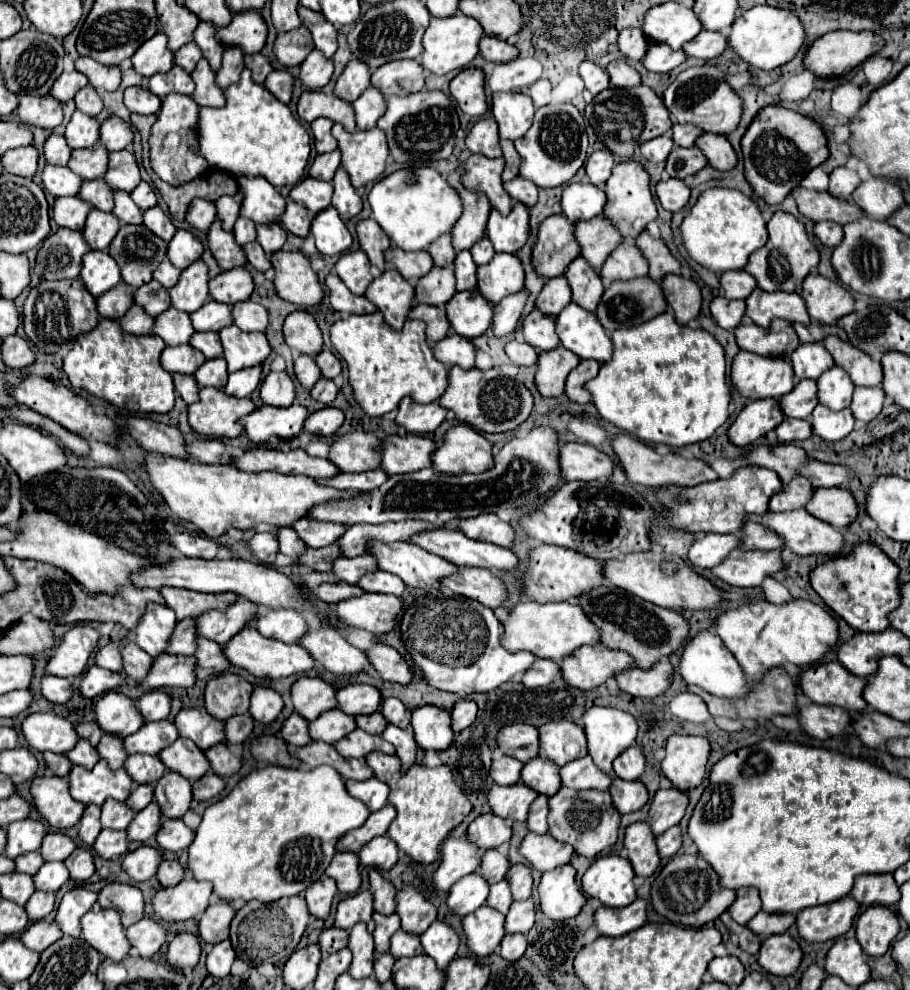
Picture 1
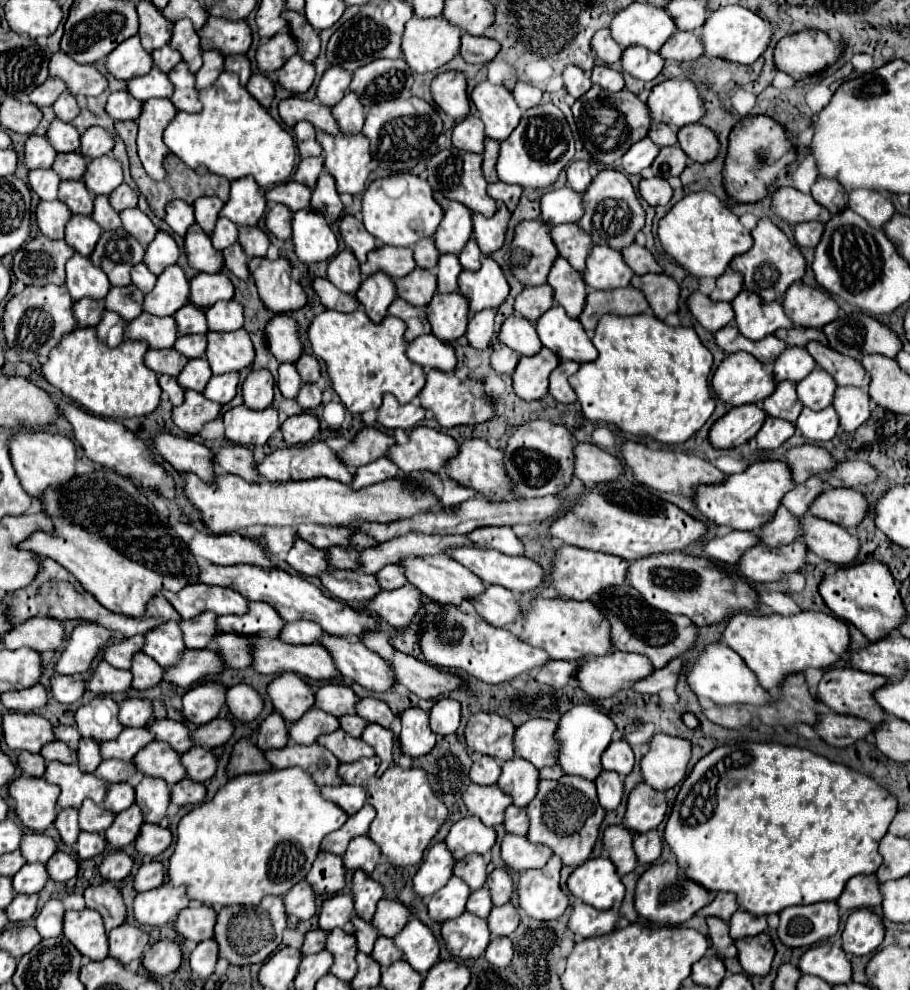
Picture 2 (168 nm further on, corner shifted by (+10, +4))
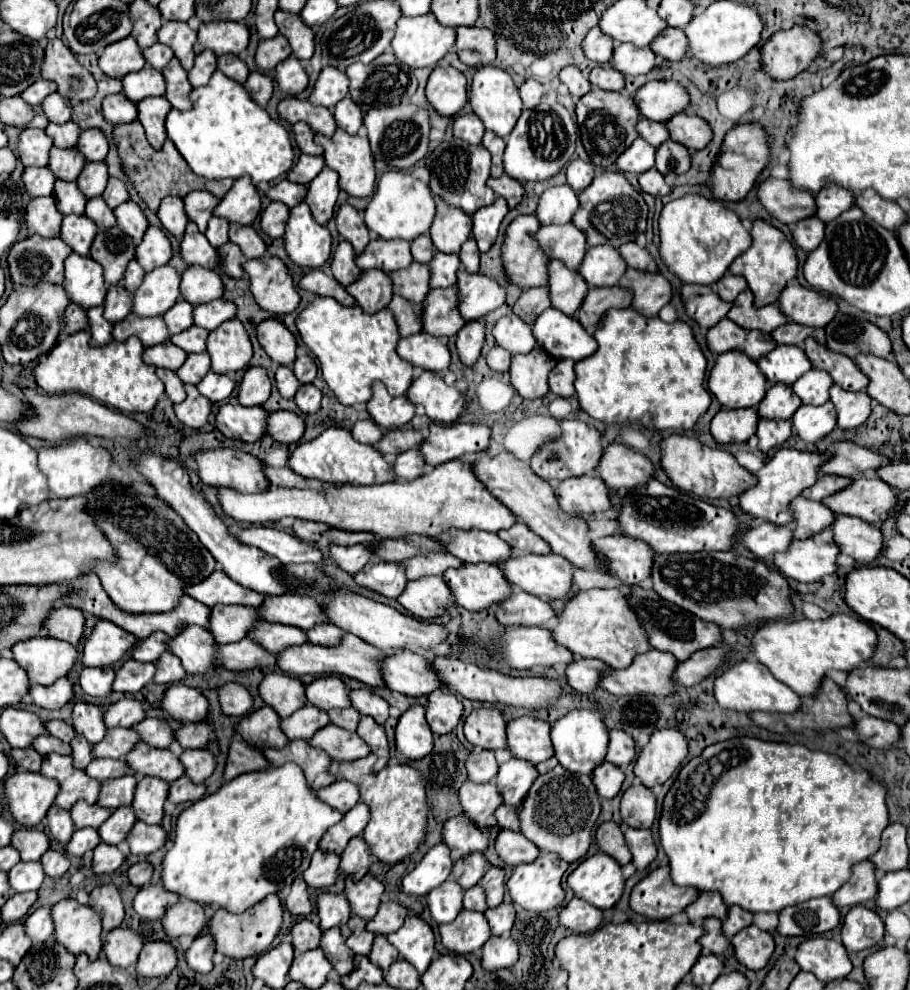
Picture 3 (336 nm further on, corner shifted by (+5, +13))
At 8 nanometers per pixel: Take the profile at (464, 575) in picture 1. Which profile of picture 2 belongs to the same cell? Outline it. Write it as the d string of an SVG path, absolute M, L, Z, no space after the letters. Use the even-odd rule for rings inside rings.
M488 586L486 594L480 594L470 602L478 610L478 614L484 616L486 622L498 628L510 626L520 618L520 606L516 594L502 586Z

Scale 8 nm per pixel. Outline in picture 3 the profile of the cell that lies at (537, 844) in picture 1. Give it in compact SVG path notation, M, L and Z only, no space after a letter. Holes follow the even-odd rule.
M501 831L497 841L495 841L495 849L499 853L499 857L507 863L507 865L519 865L519 863L529 863L535 861L541 851L537 845L531 845L531 841L527 841L523 837L523 833L515 833L515 831Z

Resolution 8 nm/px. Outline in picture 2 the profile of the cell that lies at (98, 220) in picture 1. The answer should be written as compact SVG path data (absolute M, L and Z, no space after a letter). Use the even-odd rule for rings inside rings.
M72 216L66 224L64 240L68 246L72 246L80 256L90 256L98 238L102 234L102 228L92 222L90 216Z

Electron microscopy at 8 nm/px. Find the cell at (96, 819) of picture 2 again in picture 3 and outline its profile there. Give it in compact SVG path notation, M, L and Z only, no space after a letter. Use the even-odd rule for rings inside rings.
M77 801L71 807L71 819L75 823L77 829L81 827L99 827L103 821L107 821L107 817L111 815L111 809L103 809L101 805L87 805L85 801Z

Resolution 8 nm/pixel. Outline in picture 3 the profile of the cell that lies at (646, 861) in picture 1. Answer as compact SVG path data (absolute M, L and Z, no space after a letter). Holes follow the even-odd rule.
M615 821L601 823L595 839L597 839L599 849L603 853L611 855L619 865L627 865L631 861L631 851L627 849L627 841L623 837L623 831Z

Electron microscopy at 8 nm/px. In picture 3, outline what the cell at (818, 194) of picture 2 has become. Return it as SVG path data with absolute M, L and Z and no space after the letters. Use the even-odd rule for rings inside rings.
M827 185L823 193L817 193L817 217L821 221L833 221L839 213L847 211L855 203L855 193L851 189L843 189L841 185Z

